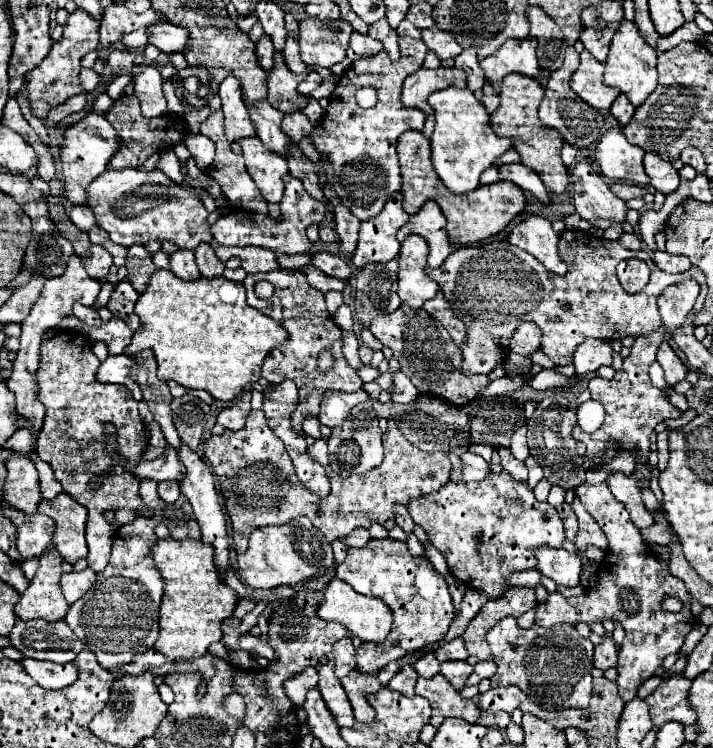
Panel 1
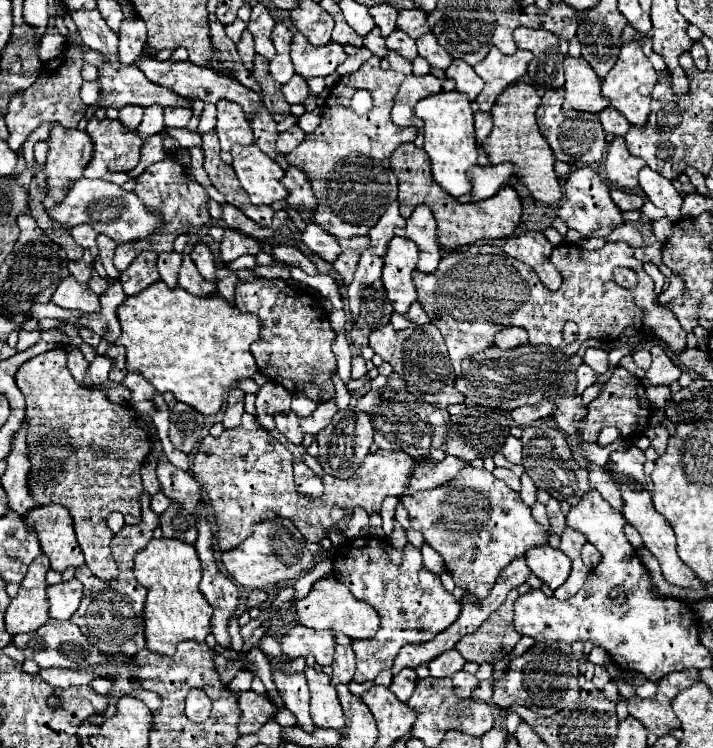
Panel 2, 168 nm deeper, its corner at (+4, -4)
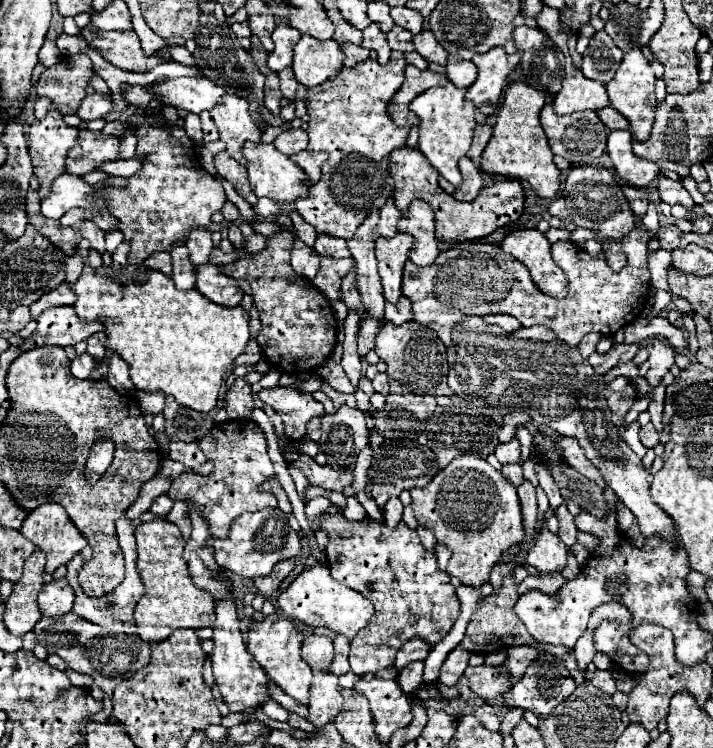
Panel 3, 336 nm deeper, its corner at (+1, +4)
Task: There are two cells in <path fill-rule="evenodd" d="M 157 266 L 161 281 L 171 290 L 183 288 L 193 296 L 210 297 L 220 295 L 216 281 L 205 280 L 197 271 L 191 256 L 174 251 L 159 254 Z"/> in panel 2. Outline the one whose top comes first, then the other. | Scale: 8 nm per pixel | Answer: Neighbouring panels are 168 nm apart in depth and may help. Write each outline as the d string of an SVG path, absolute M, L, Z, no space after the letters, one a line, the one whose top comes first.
M174 251L159 254L157 266L161 281L171 290L178 287L178 277L183 255Z
M183 256L178 277L178 288L183 288L193 296L210 297L220 295L216 281L205 280L197 271L191 256Z

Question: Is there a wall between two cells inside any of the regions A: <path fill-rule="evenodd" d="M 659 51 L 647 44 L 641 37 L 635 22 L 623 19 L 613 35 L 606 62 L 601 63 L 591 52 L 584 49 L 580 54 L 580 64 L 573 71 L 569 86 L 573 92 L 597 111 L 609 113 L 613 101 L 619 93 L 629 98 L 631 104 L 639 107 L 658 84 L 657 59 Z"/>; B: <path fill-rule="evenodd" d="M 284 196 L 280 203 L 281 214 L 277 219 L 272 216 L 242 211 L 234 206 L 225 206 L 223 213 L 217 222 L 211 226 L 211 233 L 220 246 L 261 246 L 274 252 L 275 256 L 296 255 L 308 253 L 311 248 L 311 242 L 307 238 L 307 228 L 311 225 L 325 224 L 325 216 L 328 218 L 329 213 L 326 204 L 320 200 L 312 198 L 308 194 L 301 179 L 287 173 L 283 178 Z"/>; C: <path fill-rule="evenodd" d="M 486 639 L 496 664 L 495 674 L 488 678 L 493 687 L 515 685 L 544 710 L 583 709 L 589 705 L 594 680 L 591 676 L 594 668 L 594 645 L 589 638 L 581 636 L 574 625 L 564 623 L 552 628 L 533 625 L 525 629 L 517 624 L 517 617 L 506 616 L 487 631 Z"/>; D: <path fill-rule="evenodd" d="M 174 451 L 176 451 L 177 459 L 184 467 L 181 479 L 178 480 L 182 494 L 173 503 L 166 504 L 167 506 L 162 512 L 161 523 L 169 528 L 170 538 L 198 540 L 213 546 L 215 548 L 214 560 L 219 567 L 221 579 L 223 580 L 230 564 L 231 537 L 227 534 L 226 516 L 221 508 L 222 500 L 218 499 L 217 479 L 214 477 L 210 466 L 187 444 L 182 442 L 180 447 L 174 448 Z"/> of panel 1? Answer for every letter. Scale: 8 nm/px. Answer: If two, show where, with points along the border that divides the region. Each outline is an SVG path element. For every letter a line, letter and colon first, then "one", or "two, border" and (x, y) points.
A: two, border (604, 63), (602, 81), (607, 85), (616, 87), (620, 92)
B: one
C: one
D: two, border (182, 493), (192, 508), (199, 527), (200, 540)

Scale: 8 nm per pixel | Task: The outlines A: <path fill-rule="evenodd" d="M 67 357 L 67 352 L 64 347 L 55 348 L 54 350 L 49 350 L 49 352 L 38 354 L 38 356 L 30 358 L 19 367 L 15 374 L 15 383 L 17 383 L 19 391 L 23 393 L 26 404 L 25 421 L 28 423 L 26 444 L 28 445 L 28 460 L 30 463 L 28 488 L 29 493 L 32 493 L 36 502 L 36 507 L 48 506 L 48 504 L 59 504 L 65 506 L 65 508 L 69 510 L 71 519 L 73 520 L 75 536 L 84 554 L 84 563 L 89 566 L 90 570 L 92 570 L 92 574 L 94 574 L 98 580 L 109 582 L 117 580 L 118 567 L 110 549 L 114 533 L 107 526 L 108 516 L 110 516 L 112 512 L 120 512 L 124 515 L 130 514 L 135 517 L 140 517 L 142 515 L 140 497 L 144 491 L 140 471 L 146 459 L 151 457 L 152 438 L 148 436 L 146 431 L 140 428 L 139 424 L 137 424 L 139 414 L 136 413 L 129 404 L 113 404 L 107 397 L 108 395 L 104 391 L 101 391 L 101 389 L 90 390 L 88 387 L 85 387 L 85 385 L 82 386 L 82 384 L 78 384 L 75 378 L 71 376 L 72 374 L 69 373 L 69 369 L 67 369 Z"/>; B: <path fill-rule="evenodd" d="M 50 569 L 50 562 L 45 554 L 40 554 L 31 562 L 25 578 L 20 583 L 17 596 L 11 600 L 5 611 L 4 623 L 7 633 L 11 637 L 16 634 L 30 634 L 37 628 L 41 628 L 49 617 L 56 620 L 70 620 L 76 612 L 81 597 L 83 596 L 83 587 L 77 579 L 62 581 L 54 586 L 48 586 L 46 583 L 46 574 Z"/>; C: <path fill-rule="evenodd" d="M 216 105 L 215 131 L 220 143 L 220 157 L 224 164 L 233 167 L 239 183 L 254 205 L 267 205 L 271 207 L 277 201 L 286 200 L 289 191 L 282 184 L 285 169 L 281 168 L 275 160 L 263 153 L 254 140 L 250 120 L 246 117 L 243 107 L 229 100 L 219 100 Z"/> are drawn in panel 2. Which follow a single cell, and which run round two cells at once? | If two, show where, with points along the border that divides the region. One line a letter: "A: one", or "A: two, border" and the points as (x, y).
A: one
B: two, border (48, 586), (45, 590), (45, 596), (49, 616)
C: two, border (253, 143), (247, 145), (236, 144), (230, 150), (231, 164)

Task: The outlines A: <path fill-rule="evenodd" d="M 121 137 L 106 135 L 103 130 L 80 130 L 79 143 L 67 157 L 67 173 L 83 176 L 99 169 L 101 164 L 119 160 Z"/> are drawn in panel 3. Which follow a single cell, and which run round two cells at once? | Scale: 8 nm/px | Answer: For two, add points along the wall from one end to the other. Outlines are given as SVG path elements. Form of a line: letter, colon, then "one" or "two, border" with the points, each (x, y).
A: one

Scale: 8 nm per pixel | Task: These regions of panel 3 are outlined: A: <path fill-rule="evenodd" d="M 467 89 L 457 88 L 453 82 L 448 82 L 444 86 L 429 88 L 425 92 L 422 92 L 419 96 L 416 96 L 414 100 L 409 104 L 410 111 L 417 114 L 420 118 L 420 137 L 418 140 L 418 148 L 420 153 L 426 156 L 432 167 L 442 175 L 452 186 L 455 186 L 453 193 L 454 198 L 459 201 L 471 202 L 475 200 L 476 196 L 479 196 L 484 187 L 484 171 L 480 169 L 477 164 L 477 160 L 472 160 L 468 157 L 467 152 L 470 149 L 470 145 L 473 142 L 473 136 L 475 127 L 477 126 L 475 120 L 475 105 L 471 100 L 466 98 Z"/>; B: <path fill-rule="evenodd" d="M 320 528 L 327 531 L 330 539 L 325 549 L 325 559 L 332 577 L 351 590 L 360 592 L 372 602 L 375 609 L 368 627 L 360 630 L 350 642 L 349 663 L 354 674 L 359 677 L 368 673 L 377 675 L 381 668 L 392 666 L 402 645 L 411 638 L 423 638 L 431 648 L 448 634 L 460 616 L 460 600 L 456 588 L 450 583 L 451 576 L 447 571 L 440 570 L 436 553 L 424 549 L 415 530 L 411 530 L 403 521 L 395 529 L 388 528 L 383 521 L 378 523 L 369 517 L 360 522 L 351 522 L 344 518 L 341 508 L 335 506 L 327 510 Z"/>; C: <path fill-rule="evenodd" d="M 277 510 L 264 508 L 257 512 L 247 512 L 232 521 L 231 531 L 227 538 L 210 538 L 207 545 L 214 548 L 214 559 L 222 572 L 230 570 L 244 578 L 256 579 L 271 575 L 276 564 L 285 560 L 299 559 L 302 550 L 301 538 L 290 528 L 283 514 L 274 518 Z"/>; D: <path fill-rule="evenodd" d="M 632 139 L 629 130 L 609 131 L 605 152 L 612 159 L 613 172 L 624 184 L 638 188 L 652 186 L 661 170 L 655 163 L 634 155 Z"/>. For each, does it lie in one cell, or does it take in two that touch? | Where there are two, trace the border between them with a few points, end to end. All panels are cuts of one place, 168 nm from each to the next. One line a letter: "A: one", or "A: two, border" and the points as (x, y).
A: two, border (467, 155), (464, 155), (458, 161), (458, 169), (462, 179), (461, 183), (456, 187)
B: one
C: one
D: one

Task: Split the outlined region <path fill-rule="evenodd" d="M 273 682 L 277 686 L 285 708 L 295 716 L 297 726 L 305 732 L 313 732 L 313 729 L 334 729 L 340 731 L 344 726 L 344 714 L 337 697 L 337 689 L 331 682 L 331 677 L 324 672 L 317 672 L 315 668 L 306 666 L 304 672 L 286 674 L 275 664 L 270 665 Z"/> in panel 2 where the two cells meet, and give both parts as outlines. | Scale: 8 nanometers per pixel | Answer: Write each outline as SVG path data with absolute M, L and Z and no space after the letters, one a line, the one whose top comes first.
M271 663L270 667L276 689L285 708L295 716L296 725L303 728L305 732L313 732L316 726L313 725L310 716L310 690L304 672L286 674L275 664Z
M309 666L304 668L304 674L310 690L310 716L313 725L339 732L344 726L344 714L331 677Z

